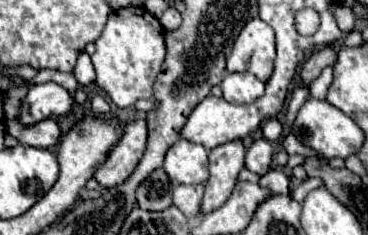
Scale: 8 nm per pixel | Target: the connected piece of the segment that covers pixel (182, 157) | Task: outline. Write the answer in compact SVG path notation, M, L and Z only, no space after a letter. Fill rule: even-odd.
M178 140L164 160L164 170L172 182L204 184L208 180L208 150L200 144Z

